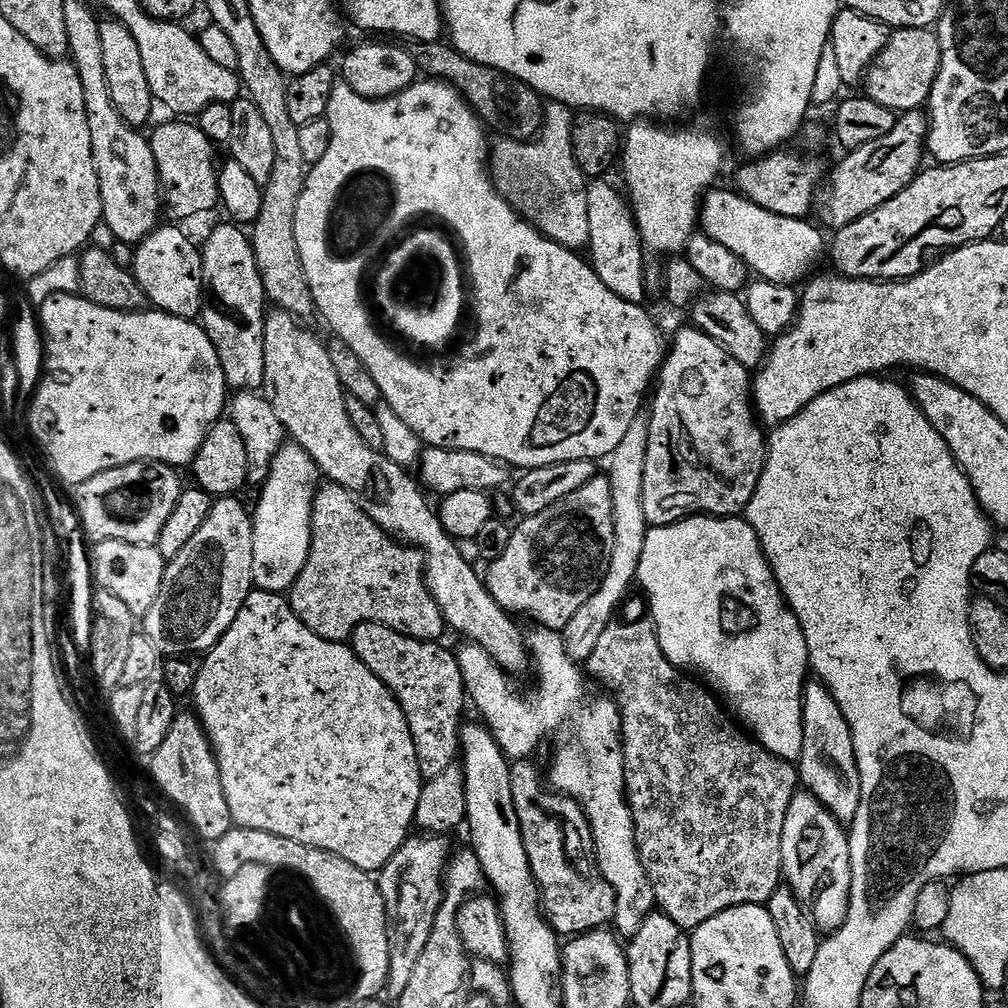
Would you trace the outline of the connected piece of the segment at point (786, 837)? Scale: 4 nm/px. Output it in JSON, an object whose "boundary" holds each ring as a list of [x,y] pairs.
{"boundary":[[[806,790],[797,791],[790,802],[790,810],[786,810],[786,826],[782,826],[782,862],[784,863],[783,879],[801,904],[808,909],[808,915],[816,923],[821,933],[831,934],[839,930],[846,922],[850,910],[850,886],[852,885],[852,863],[850,862],[850,846],[845,825],[839,824]]]}

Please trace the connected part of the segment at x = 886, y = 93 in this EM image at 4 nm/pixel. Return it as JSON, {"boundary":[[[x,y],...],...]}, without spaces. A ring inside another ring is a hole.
{"boundary":[[[897,28],[889,35],[882,54],[868,67],[863,91],[868,99],[892,112],[915,112],[927,105],[941,62],[940,40],[932,28]]]}

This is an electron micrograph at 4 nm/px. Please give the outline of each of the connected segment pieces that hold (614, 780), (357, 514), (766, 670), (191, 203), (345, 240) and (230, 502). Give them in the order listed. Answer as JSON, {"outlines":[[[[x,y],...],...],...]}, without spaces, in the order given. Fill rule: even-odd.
{"outlines":[[[[539,626],[533,627],[533,632],[527,633],[526,639],[528,641],[528,650],[532,654],[534,661],[534,673],[536,672],[536,689],[533,690],[529,696],[523,696],[518,689],[515,688],[513,677],[509,676],[507,672],[501,670],[494,662],[494,658],[490,658],[490,654],[486,654],[486,650],[482,646],[468,642],[463,646],[464,649],[459,649],[458,659],[460,662],[460,669],[462,670],[462,678],[464,679],[464,691],[467,699],[476,703],[476,708],[481,712],[483,723],[486,725],[492,737],[498,742],[498,746],[503,750],[505,756],[509,761],[517,762],[516,760],[524,760],[527,756],[532,756],[536,752],[536,747],[547,738],[551,732],[556,732],[556,749],[552,752],[552,769],[546,772],[547,779],[552,779],[551,787],[557,793],[562,793],[565,796],[570,796],[580,804],[582,811],[589,822],[592,829],[591,847],[596,847],[596,864],[600,867],[599,875],[602,879],[613,888],[614,894],[617,896],[617,909],[614,910],[614,916],[611,923],[614,925],[614,932],[617,937],[630,938],[634,934],[638,934],[638,930],[642,930],[642,926],[646,922],[646,918],[651,916],[654,909],[657,907],[656,895],[654,894],[654,886],[650,882],[650,878],[646,874],[646,870],[642,866],[642,858],[640,851],[636,845],[636,827],[634,826],[634,818],[632,817],[632,807],[628,805],[628,798],[624,790],[624,738],[620,730],[620,707],[617,706],[615,699],[611,695],[603,694],[604,696],[592,696],[588,700],[588,688],[584,685],[586,681],[585,673],[582,671],[581,665],[577,661],[571,660],[568,657],[568,651],[564,645],[564,637],[559,631],[542,628]]],[[[325,483],[316,489],[312,507],[312,545],[310,558],[302,574],[290,590],[290,603],[294,614],[314,634],[327,640],[344,642],[349,639],[359,624],[374,622],[415,640],[436,642],[446,632],[444,615],[434,602],[426,579],[426,561],[419,548],[405,546],[396,537],[388,535],[364,513],[359,500],[345,488]]],[[[701,514],[679,520],[677,524],[649,527],[646,546],[642,546],[638,584],[648,595],[652,607],[650,618],[656,623],[658,642],[669,662],[685,674],[705,676],[700,678],[706,681],[707,687],[722,698],[727,711],[743,722],[770,754],[799,761],[804,685],[810,676],[808,647],[802,626],[784,599],[780,583],[764,557],[758,534],[747,519]]],[[[172,118],[169,124],[160,124],[150,132],[150,139],[167,215],[169,212],[180,220],[188,220],[191,216],[200,216],[220,204],[217,149],[212,140],[202,134],[199,123],[189,122],[184,118]]],[[[431,78],[421,79],[419,82],[413,82],[406,90],[402,90],[398,94],[394,94],[393,96],[387,96],[385,100],[371,100],[370,98],[366,98],[362,94],[358,94],[355,92],[349,84],[338,82],[334,86],[334,94],[330,94],[330,106],[328,107],[328,115],[326,117],[328,125],[330,126],[330,150],[326,150],[326,154],[322,154],[322,158],[314,165],[311,165],[308,169],[308,177],[306,178],[306,186],[302,190],[302,198],[298,198],[298,210],[294,210],[294,238],[298,242],[298,254],[302,258],[302,270],[306,270],[306,282],[310,282],[310,290],[314,294],[314,298],[316,299],[316,312],[319,315],[324,315],[324,320],[326,323],[332,327],[331,335],[335,337],[337,340],[341,340],[342,342],[346,342],[348,345],[352,347],[354,350],[354,354],[358,354],[358,358],[362,358],[362,366],[366,366],[366,370],[370,370],[370,378],[374,378],[374,382],[378,382],[378,390],[380,391],[380,395],[382,397],[383,403],[388,404],[394,410],[394,414],[398,414],[398,418],[402,418],[402,422],[406,422],[406,426],[410,426],[410,430],[414,430],[414,434],[419,436],[421,441],[425,445],[431,446],[433,448],[461,448],[462,450],[466,450],[467,452],[473,452],[474,454],[482,454],[483,456],[490,457],[491,460],[498,460],[501,464],[505,466],[511,466],[513,469],[520,468],[519,470],[527,470],[529,468],[541,468],[542,466],[550,466],[551,464],[557,464],[558,462],[570,462],[571,460],[595,460],[599,461],[601,459],[600,456],[604,456],[604,458],[611,457],[612,451],[618,446],[618,442],[622,442],[622,438],[626,438],[626,430],[630,430],[630,422],[634,422],[636,417],[641,415],[643,406],[646,404],[646,397],[649,395],[650,389],[654,384],[654,377],[659,373],[664,358],[666,355],[666,336],[664,340],[664,336],[660,333],[660,328],[658,325],[652,321],[652,316],[647,312],[647,307],[641,306],[639,304],[631,304],[630,302],[626,302],[622,298],[618,298],[618,294],[614,294],[610,291],[607,286],[602,282],[602,278],[598,278],[598,274],[592,269],[591,263],[587,259],[584,260],[583,255],[577,254],[571,248],[564,248],[561,244],[556,244],[552,240],[545,239],[545,236],[538,231],[538,229],[533,228],[531,224],[528,223],[527,220],[521,216],[515,208],[512,207],[511,204],[508,203],[507,200],[504,199],[503,196],[500,195],[499,192],[496,191],[495,184],[492,183],[491,175],[486,171],[486,161],[490,156],[490,140],[488,144],[488,140],[484,137],[484,132],[486,133],[485,125],[482,123],[479,116],[476,115],[476,111],[470,107],[469,104],[464,101],[464,95],[459,92],[457,88],[451,88],[449,84],[441,84],[438,80],[433,80]],[[367,168],[385,168],[386,170],[392,171],[392,176],[395,181],[400,184],[400,189],[396,188],[396,186],[392,186],[393,182],[390,182],[390,186],[388,186],[388,182],[384,184],[380,184],[380,186],[374,186],[374,188],[370,188],[368,186],[368,190],[366,190],[366,169]],[[358,172],[358,188],[345,188],[344,181],[351,173]],[[334,197],[334,204],[342,210],[342,212],[346,212],[346,234],[342,234],[342,232],[328,232],[328,248],[324,249],[324,220],[328,220],[328,204],[332,204],[332,198]],[[430,222],[435,222],[436,230],[438,230],[438,237],[441,240],[444,240],[444,243],[450,244],[454,238],[458,238],[458,244],[456,246],[452,246],[452,255],[454,261],[456,261],[456,267],[458,270],[464,270],[465,267],[470,262],[472,264],[472,273],[474,274],[474,284],[476,285],[476,296],[477,301],[480,303],[480,341],[478,342],[478,351],[475,352],[472,356],[472,360],[468,363],[462,363],[460,360],[450,360],[450,364],[448,364],[444,371],[435,372],[434,374],[428,374],[424,365],[422,364],[425,361],[426,357],[430,354],[430,350],[428,349],[428,340],[416,340],[416,336],[411,336],[408,339],[408,332],[399,332],[398,336],[401,341],[406,342],[407,347],[411,349],[412,352],[409,356],[403,356],[402,353],[399,352],[398,349],[395,348],[394,345],[391,344],[390,341],[387,340],[386,337],[383,336],[382,333],[379,332],[378,329],[372,325],[372,316],[368,313],[368,308],[364,305],[366,302],[365,294],[358,294],[356,292],[357,287],[364,281],[367,281],[368,271],[369,276],[370,273],[381,263],[382,257],[393,247],[391,246],[395,240],[403,241],[406,239],[407,241],[412,240],[415,236],[424,236],[424,230],[426,230],[426,224]]],[[[236,496],[217,499],[210,510],[210,518],[202,522],[198,534],[186,542],[186,547],[178,558],[167,561],[162,590],[154,598],[154,606],[142,618],[142,632],[149,642],[165,657],[204,654],[218,643],[230,630],[238,610],[254,590],[254,530],[252,529],[252,512],[244,509],[244,504]]]]}

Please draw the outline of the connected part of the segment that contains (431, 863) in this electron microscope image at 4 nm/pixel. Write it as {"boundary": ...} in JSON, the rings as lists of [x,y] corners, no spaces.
{"boundary":[[[412,834],[409,835],[408,841],[402,845],[396,852],[394,858],[390,858],[390,862],[386,862],[386,866],[381,868],[378,873],[378,883],[380,885],[380,893],[384,899],[386,906],[386,914],[388,915],[388,941],[392,949],[390,950],[390,974],[388,975],[388,986],[386,996],[389,996],[392,1002],[399,1000],[402,994],[406,994],[406,985],[410,982],[410,977],[414,975],[414,969],[418,967],[418,958],[422,958],[422,950],[426,950],[426,942],[430,942],[430,934],[434,930],[434,922],[438,918],[438,910],[444,901],[444,873],[448,871],[448,862],[453,855],[454,848],[448,845],[449,837],[444,834]]]}

